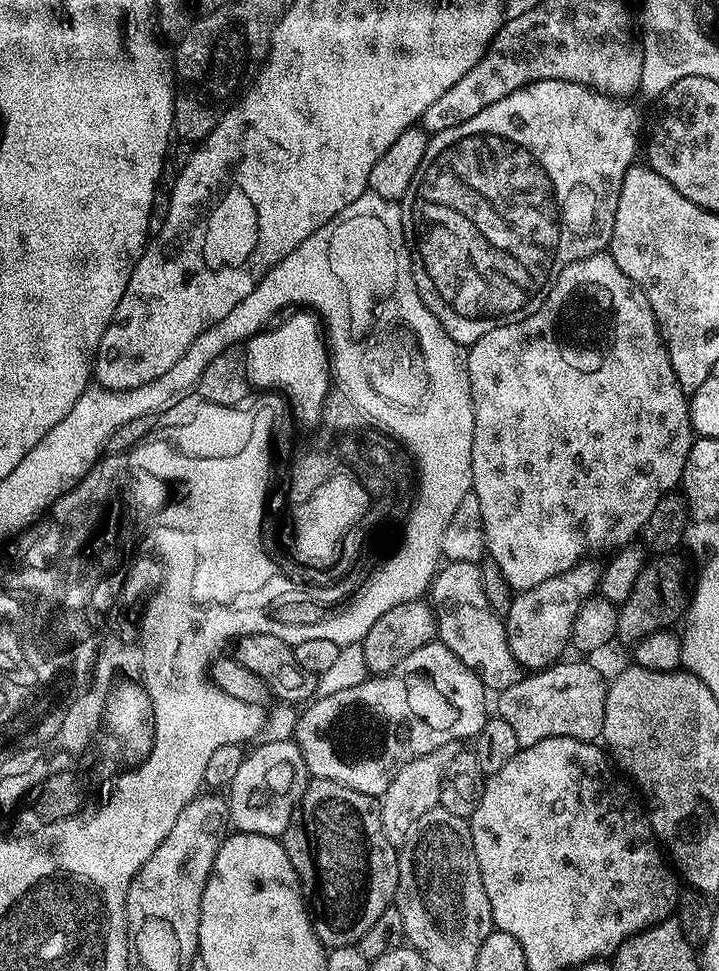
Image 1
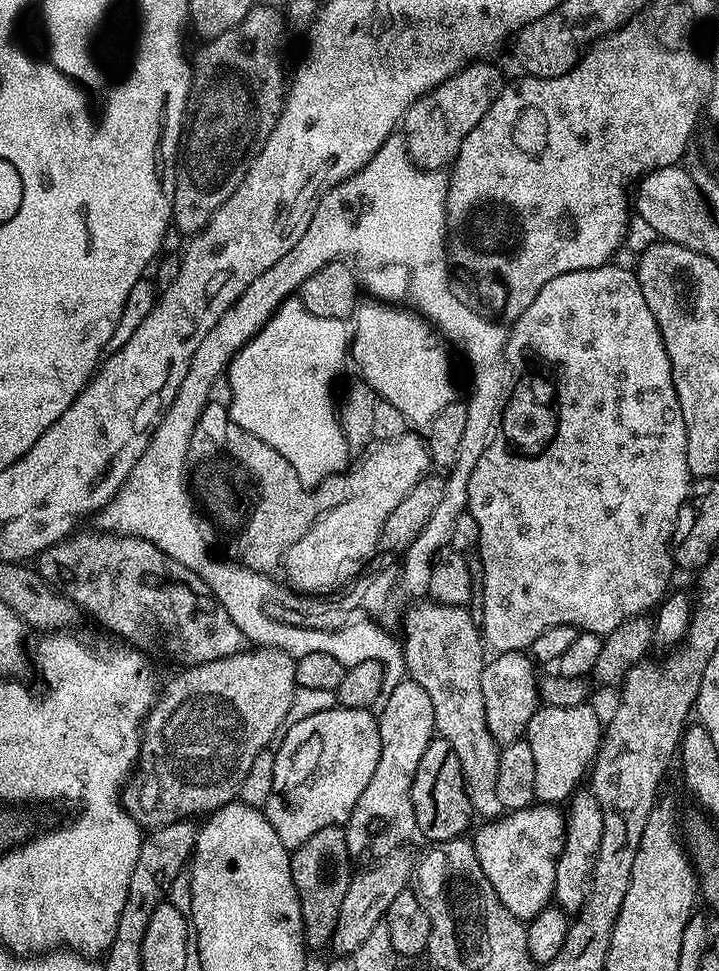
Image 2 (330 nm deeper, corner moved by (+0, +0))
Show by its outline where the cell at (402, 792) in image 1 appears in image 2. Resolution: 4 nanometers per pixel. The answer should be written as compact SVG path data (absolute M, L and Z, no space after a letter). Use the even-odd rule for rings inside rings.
M397 850L389 856L381 856L369 872L357 871L346 890L346 898L342 898L342 910L338 914L338 926L332 935L331 947L337 948L337 953L343 954L358 950L366 938L370 938L370 930L378 926L387 917L390 902L398 898L410 884L414 876L414 856L408 850Z

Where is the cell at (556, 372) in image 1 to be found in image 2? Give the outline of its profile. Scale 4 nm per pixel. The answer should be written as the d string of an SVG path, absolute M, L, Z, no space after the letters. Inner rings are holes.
M609 262L597 268L574 270L570 274L558 274L542 286L538 298L526 306L526 310L507 329L504 341L504 358L514 366L515 380L512 395L500 417L498 431L484 447L482 458L474 466L468 483L468 513L478 522L484 578L484 605L478 615L482 625L482 639L493 653L524 652L531 649L534 638L550 626L569 624L582 632L593 632L601 638L613 632L632 616L651 613L665 599L668 583L674 573L672 558L672 531L678 514L688 497L690 473L686 462L686 422L682 418L682 406L672 381L670 358L646 306L646 297L631 267L619 268Z

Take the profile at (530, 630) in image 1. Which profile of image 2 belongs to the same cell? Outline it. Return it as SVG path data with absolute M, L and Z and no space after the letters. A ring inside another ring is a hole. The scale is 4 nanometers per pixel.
M502 652L493 655L485 663L480 681L486 706L486 726L497 744L509 744L527 733L530 718L541 703L536 671L538 668L531 655L524 652Z

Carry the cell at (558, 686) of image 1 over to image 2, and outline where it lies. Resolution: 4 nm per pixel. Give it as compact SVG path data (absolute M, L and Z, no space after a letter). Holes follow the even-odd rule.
M585 702L578 706L540 706L530 718L526 739L534 754L534 794L541 804L559 805L559 800L567 801L581 787L580 779L585 779L586 773L592 767L596 751L600 749L602 739L602 716L591 708L591 703Z

